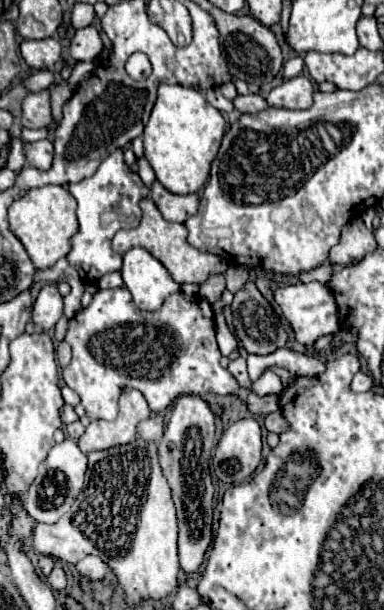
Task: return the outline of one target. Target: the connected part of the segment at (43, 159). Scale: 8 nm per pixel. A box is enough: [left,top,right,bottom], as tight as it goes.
[24,139,52,169]

